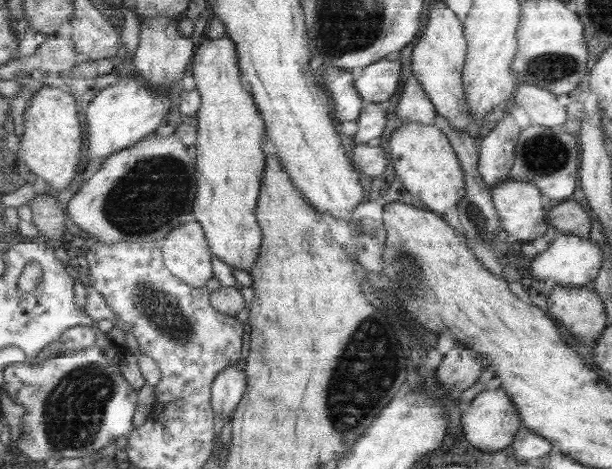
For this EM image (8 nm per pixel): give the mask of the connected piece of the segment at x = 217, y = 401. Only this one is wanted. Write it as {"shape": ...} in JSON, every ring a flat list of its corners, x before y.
{"shape":[[234,365,216,376,212,383,212,407,216,413,224,416,224,423,230,420,246,387,246,374]]}

